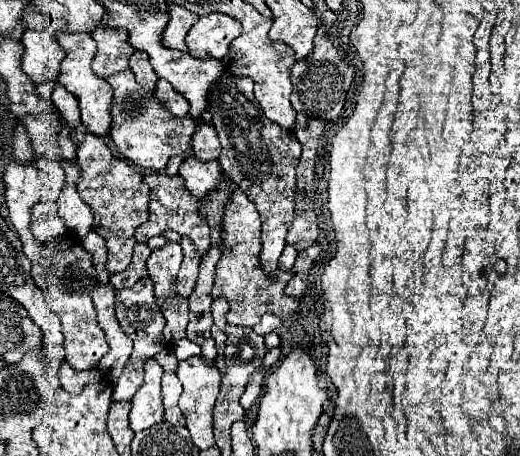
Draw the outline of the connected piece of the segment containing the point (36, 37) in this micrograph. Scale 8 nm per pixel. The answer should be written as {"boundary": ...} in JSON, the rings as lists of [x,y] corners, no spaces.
{"boundary":[[[27,29],[21,37],[25,53],[21,59],[23,71],[35,81],[45,83],[59,77],[59,65],[65,57],[65,51],[57,43],[57,37],[49,31]]]}

